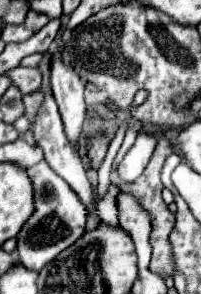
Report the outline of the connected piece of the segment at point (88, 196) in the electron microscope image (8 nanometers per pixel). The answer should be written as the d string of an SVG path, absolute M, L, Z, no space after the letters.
M50 52L44 54L44 60L38 64L38 70L44 74L44 80L42 80L44 84L42 84L40 92L46 96L46 100L44 100L44 104L42 104L42 108L40 108L40 112L38 112L38 116L36 116L36 122L34 122L34 126L32 126L32 130L34 130L34 140L36 140L36 144L44 150L46 162L54 168L54 172L56 172L60 178L64 178L64 180L70 184L70 188L78 194L78 198L80 198L80 202L86 206L86 210L96 208L94 188L92 188L92 184L90 184L90 180L86 178L86 170L84 170L84 166L82 166L82 160L80 160L76 148L68 142L68 138L66 138L66 134L64 134L62 120L60 120L60 114L58 114L58 106L56 106L54 96L50 94L50 86L48 86L48 82L46 82L46 74L50 72Z

